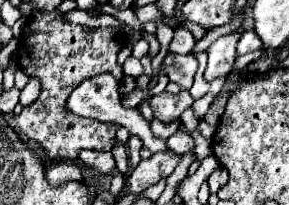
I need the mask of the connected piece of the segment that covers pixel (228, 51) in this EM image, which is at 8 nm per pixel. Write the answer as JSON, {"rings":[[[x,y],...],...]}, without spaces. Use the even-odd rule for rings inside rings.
{"rings":[[[240,30],[228,34],[228,36],[220,36],[216,42],[210,44],[208,52],[208,66],[204,72],[206,82],[212,82],[218,76],[224,76],[230,72],[234,60],[236,60],[236,44],[240,38]]]}

